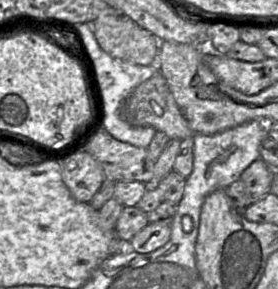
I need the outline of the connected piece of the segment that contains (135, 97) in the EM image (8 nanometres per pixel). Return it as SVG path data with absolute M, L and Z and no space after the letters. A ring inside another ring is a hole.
M160 72L139 84L123 100L121 119L131 126L151 126L156 131L164 132L170 139L183 140L194 135L176 104L166 79Z

